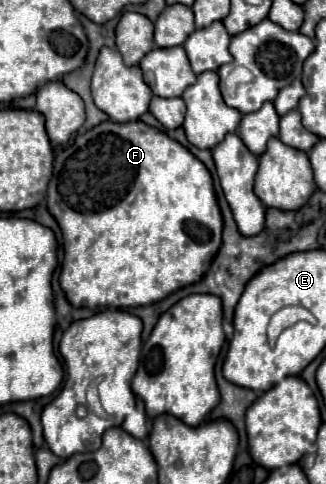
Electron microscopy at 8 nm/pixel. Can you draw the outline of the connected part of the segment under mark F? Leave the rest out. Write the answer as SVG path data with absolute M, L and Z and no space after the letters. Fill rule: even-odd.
M102 121L98 127L92 127L80 135L74 137L68 145L56 149L54 159L54 175L48 185L48 211L54 215L62 229L64 237L64 261L62 261L62 273L60 273L60 285L68 297L68 301L74 307L112 307L112 309L126 309L126 307L138 307L138 305L150 305L156 303L176 289L200 281L200 277L210 269L210 263L214 255L218 253L218 247L222 245L222 213L214 195L212 187L212 175L206 169L206 165L194 157L184 145L180 145L176 139L168 137L164 131L158 131L144 121L130 121L130 123L114 123L114 121Z

